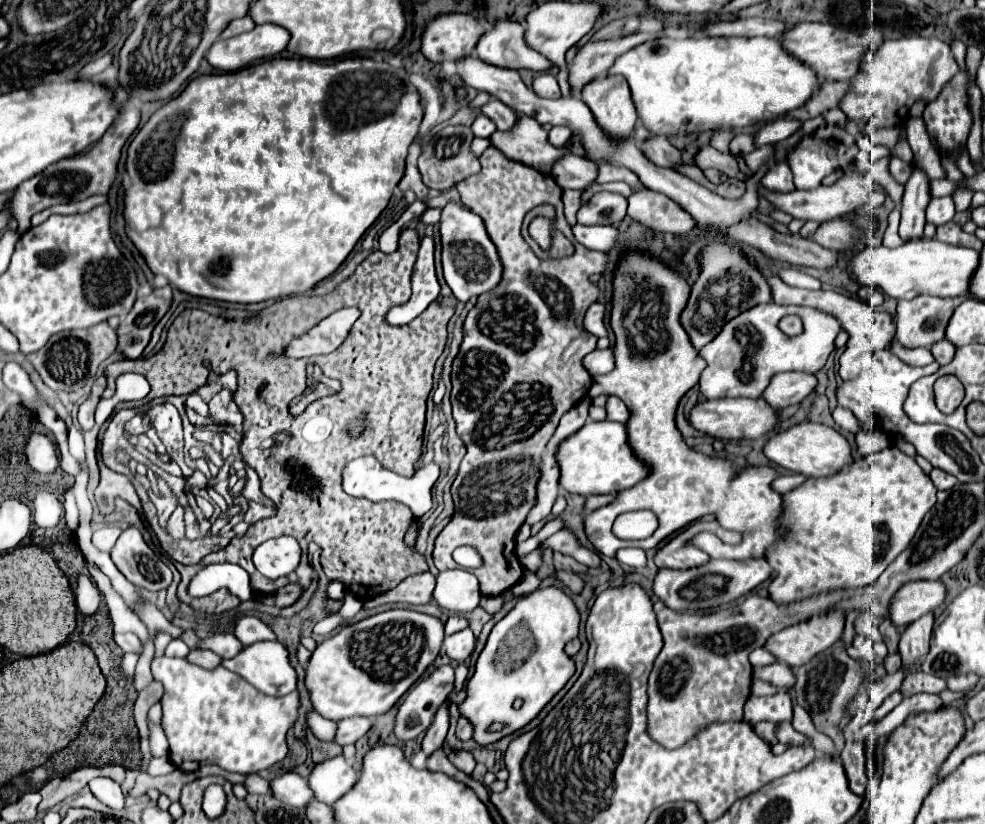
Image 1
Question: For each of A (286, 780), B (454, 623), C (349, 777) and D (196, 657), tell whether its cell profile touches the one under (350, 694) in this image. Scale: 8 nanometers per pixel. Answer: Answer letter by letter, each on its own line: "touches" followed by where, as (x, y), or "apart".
A: apart
B: touches (443, 628)
C: apart
D: apart

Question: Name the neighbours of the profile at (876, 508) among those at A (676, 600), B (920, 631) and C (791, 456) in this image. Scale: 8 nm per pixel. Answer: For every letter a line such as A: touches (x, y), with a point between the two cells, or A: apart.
A: touches (770, 565)
B: apart
C: touches (828, 475)

